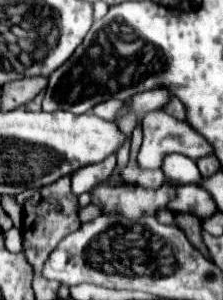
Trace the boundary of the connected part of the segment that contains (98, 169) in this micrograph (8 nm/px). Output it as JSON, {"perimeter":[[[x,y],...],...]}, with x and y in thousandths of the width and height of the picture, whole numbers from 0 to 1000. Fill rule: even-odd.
{"perimeter":[[[493,520],[475,527],[457,547],[404,547],[386,560],[359,560],[350,573],[332,573],[314,587],[314,620],[323,620],[323,640],[350,653],[368,640],[395,640],[439,600],[457,593],[484,593],[502,580],[502,560],[520,553],[520,527]]]}

